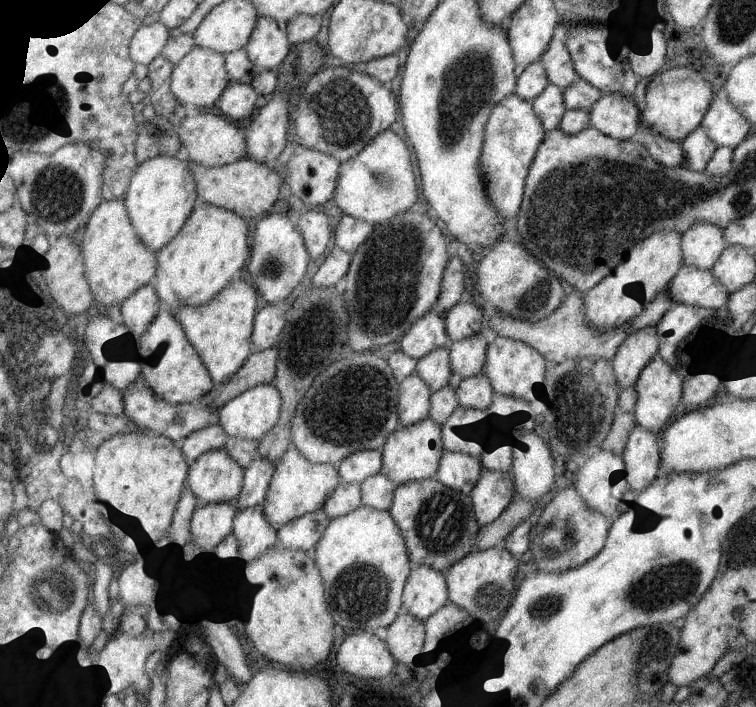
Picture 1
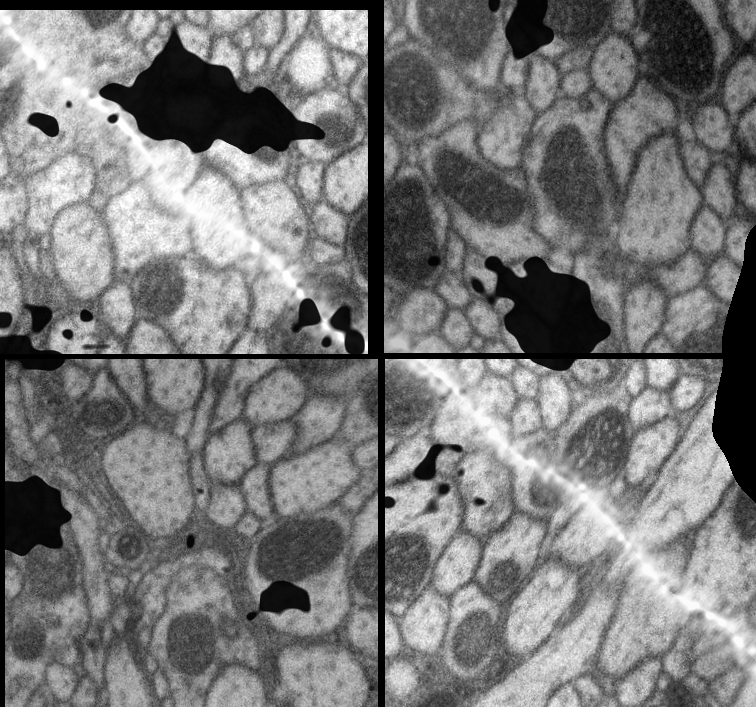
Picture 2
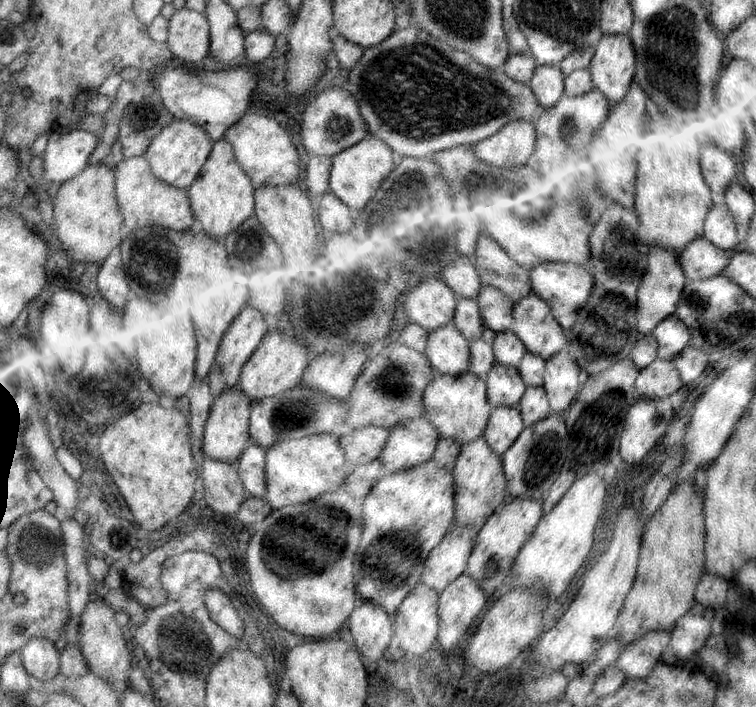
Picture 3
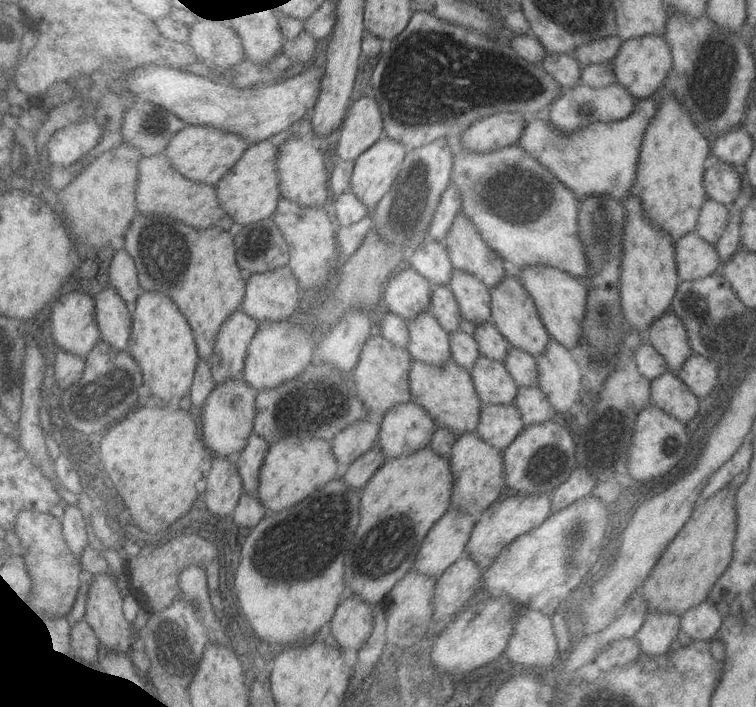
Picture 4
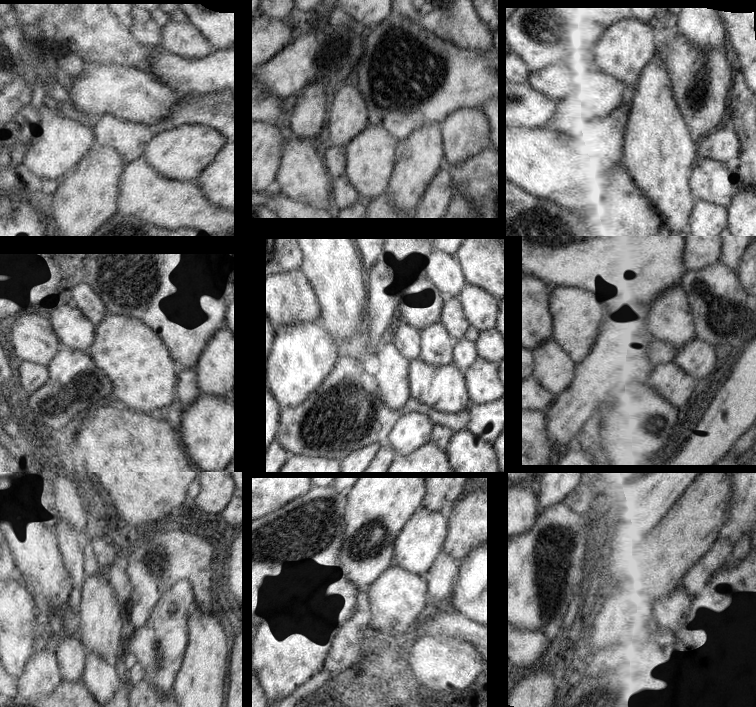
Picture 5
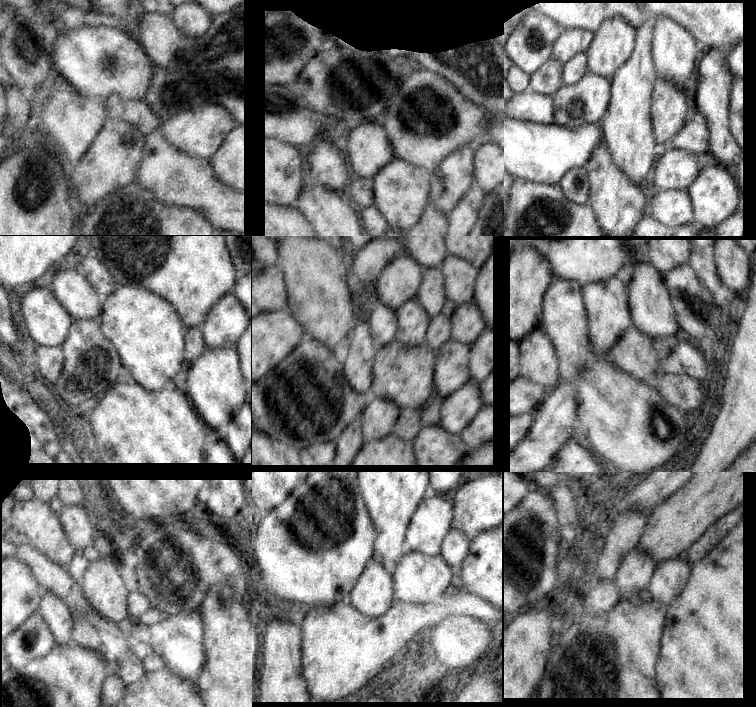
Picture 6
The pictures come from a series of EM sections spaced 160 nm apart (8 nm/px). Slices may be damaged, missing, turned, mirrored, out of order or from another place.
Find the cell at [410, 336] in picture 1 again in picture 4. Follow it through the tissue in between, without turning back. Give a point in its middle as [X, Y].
[407, 293]

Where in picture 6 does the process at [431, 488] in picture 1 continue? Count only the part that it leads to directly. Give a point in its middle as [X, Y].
[436, 452]

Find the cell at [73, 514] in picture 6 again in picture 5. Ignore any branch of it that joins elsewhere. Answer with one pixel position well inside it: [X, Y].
[71, 547]

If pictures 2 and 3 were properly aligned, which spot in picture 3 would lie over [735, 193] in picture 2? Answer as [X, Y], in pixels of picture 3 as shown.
[749, 196]

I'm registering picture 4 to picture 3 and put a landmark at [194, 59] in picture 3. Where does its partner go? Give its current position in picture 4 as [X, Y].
[222, 75]

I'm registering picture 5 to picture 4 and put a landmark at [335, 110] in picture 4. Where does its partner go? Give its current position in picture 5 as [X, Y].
[316, 93]

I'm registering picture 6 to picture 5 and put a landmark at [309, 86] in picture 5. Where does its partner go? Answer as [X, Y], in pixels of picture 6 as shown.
[321, 111]

